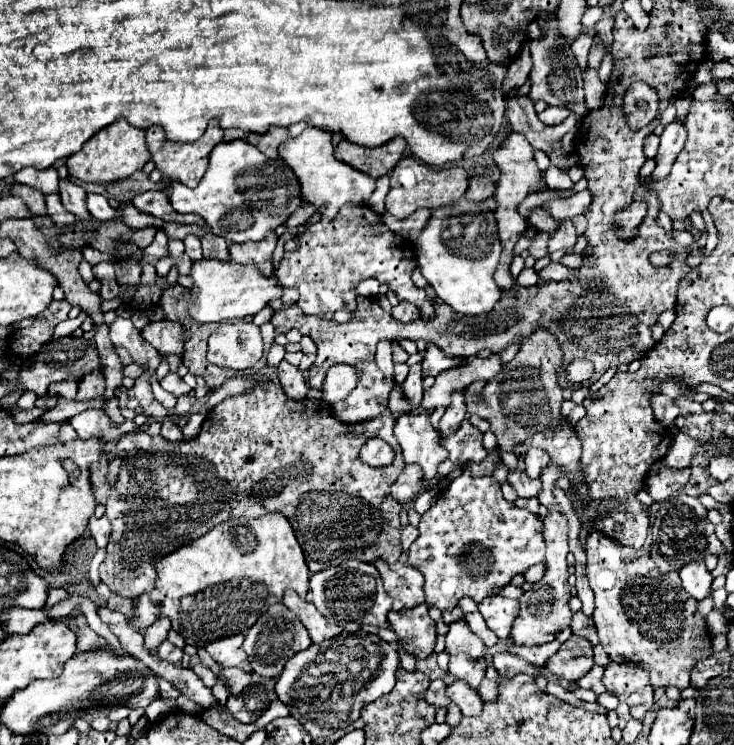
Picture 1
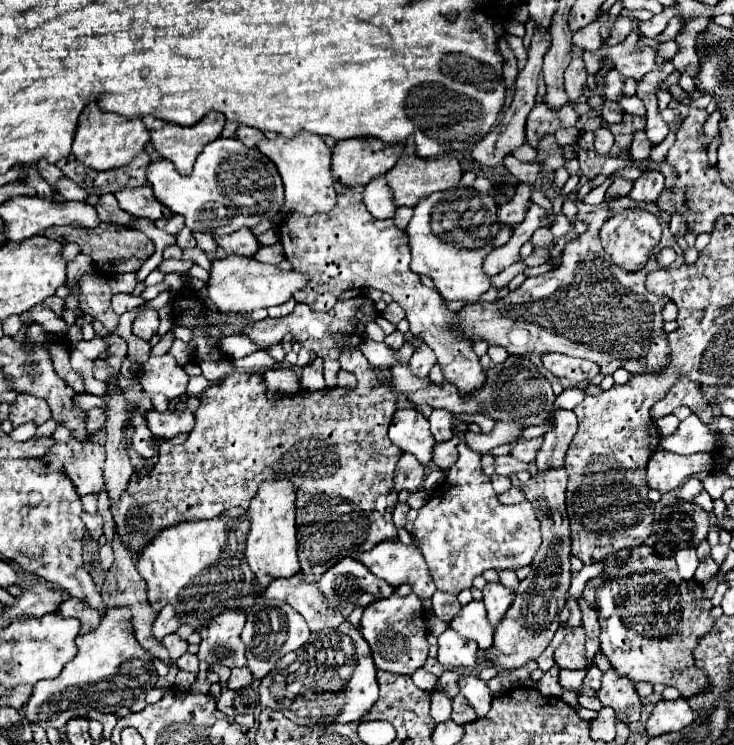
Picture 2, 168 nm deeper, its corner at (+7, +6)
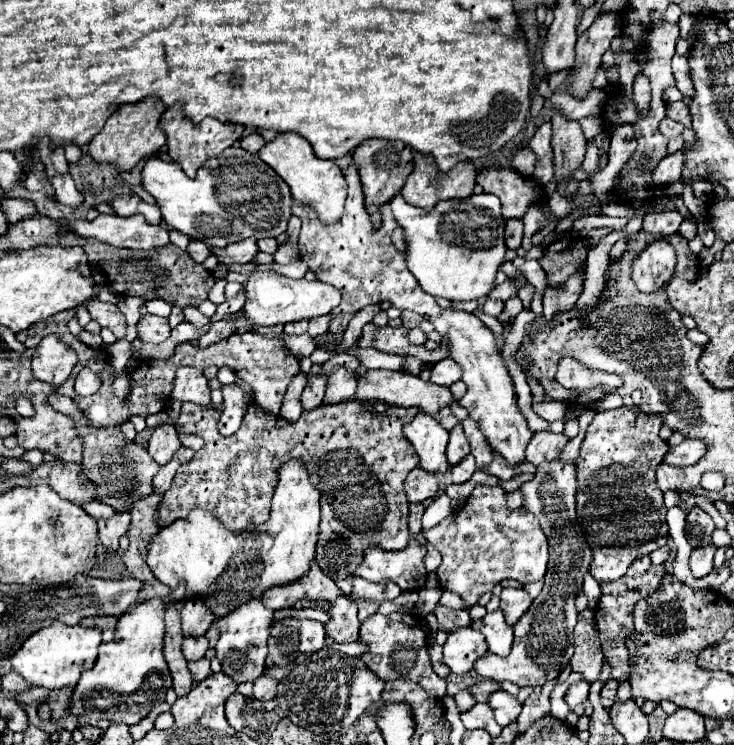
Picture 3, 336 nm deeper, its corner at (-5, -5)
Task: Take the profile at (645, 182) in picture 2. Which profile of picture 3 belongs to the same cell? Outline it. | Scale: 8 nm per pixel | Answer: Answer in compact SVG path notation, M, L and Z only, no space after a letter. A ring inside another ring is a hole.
M662 212L662 214L648 214L644 216L644 232L654 234L654 236L672 236L678 234L678 228L682 224L680 212Z

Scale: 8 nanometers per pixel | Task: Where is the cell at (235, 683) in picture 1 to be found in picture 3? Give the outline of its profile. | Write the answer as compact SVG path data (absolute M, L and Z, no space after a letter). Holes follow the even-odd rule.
M260 676L254 682L254 698L256 700L274 700L276 698L276 686L278 686L278 680L274 680L270 676Z

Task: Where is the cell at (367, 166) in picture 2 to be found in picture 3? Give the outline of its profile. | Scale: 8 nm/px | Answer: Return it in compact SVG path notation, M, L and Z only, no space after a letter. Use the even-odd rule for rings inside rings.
M366 140L362 142L354 154L354 164L358 168L362 186L364 186L364 196L366 196L366 210L370 212L370 218L374 222L376 228L380 228L382 220L380 220L380 206L390 202L392 196L396 196L406 178L412 172L412 148L408 148L408 144L400 142L400 140Z

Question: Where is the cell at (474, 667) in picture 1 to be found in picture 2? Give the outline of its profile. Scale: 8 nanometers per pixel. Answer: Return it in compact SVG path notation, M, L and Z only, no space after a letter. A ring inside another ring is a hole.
M446 629L438 637L438 661L446 669L474 669L476 665L476 651L478 645Z

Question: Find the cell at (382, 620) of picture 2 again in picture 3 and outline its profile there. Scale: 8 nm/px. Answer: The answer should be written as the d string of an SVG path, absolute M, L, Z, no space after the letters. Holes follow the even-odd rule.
M396 612L390 616L374 614L362 622L358 640L368 646L368 652L362 656L366 668L370 668L384 682L402 678L420 684L432 698L442 698L446 694L446 680L434 674L430 664L426 648L426 632L416 624L416 620L410 614L406 612Z

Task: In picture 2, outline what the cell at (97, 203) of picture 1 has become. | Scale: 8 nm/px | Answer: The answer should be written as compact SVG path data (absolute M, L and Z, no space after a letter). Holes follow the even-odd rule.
M66 177L58 181L56 191L58 191L66 201L80 201L80 203L84 203L84 201L86 201L86 197L88 197L86 189L78 187L74 181L70 181L70 179L66 179Z

